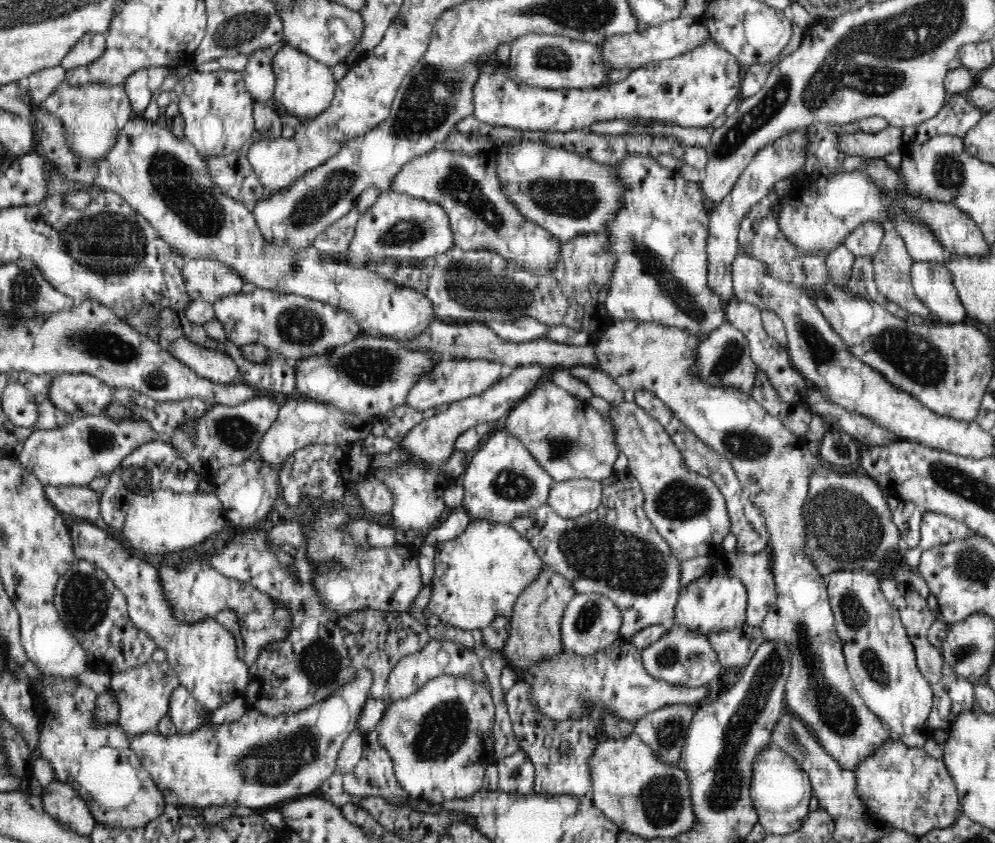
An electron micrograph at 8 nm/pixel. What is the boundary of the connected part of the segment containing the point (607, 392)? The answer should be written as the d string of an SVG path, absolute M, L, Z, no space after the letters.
M570 367L570 375L586 384L595 396L608 401L610 408L624 401L624 391L609 374L591 367Z

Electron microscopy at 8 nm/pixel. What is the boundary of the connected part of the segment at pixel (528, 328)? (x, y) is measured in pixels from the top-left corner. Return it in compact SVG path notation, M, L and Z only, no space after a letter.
M528 316L518 318L518 320L514 320L514 322L510 323L490 320L490 322L486 322L485 324L490 327L494 333L500 336L500 338L514 343L544 339L549 328L549 325L540 322L534 317Z

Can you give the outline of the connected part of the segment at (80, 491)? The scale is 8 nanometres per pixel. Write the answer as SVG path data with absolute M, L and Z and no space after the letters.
M45 486L47 500L69 518L88 519L92 522L100 518L101 494L90 486Z

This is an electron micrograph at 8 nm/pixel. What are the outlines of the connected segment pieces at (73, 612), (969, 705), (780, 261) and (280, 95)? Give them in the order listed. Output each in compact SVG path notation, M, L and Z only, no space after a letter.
M75 559L56 584L54 605L64 626L85 650L87 666L92 670L104 670L112 675L151 662L157 646L131 622L125 594L95 564Z
M944 665L940 682L933 685L933 705L927 725L931 730L942 728L949 731L958 714L973 709L977 709L974 704L974 683Z
M773 189L744 215L738 233L739 246L745 248L752 258L763 262L772 278L794 283L806 290L809 288L817 289L821 287L819 284L830 282L827 264L825 263L826 254L803 254L799 248L793 246L779 232L777 214L781 200L782 197L778 196Z
M283 43L276 48L274 58L272 58L272 69L276 75L273 103L281 110L305 119L322 114L330 106L337 80L345 76L348 67L344 62L339 62L330 68L322 61L314 60L305 52Z

